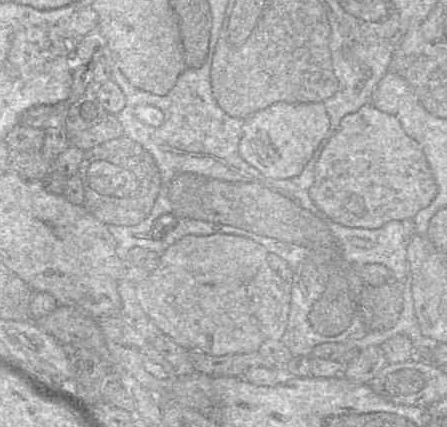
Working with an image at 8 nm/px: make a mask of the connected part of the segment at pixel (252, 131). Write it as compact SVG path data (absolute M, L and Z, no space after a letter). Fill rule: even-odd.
M277 102L248 117L239 145L240 155L262 174L275 179L301 173L330 125L325 104L320 102Z

